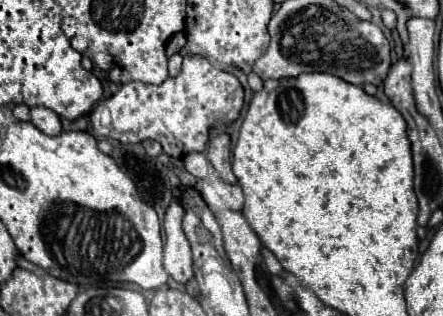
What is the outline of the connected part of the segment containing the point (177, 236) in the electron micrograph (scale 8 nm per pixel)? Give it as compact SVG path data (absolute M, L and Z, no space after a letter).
M173 190L173 202L167 208L163 228L165 228L165 254L163 254L163 268L169 276L173 276L177 282L187 284L193 278L193 260L191 260L191 248L185 238L185 232L181 228L183 220L183 206L179 204L181 190Z

